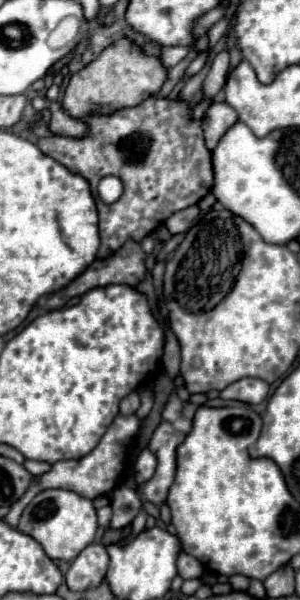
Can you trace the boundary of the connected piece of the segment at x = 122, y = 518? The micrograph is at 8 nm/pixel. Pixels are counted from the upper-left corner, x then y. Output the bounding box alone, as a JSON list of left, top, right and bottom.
[112,485,142,529]

